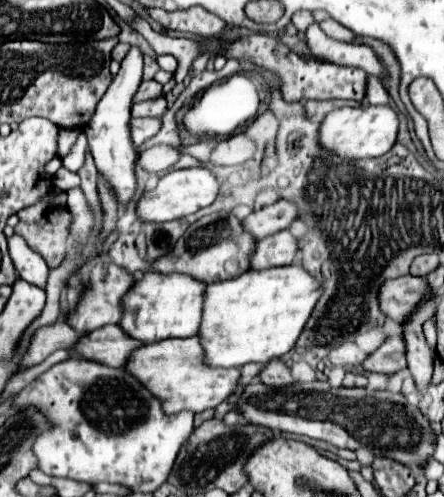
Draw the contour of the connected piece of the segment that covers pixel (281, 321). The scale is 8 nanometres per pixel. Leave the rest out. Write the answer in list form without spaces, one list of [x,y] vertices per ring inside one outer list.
[[[279,266],[267,270],[249,270],[239,278],[209,284],[205,292],[205,318],[201,322],[199,338],[205,346],[205,362],[219,368],[239,368],[249,362],[267,364],[273,358],[281,358],[295,348],[301,330],[313,314],[323,292],[323,282],[311,276],[303,266]]]

